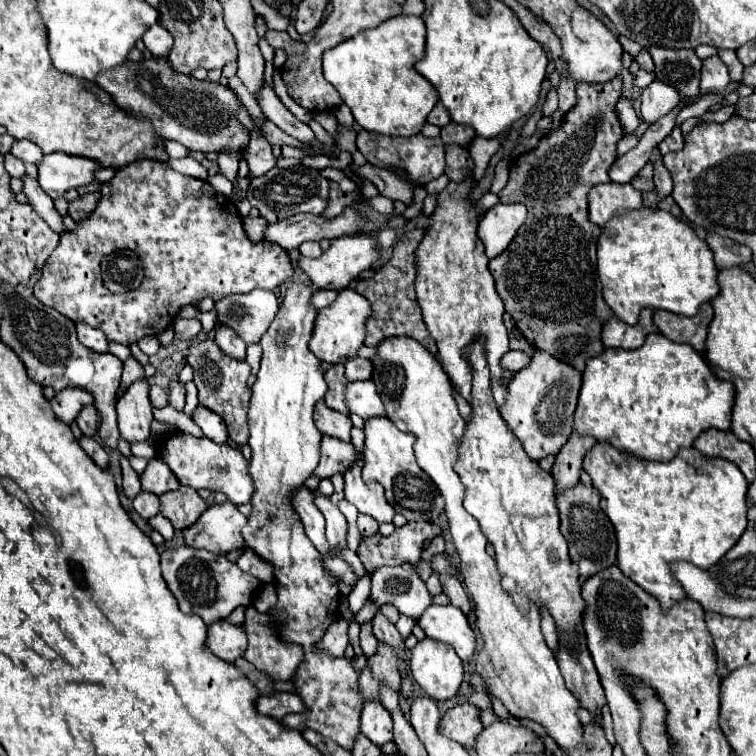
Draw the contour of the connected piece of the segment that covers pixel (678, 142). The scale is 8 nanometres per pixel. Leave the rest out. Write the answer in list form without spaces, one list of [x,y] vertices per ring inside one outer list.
[[[674,127],[672,133],[658,145],[658,149],[660,149],[662,155],[666,155],[666,153],[670,153],[670,151],[680,151],[682,145],[684,145],[684,141],[682,141],[682,131],[680,131],[680,127]]]

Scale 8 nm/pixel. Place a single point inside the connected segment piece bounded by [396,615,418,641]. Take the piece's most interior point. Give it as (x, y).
(405, 625)

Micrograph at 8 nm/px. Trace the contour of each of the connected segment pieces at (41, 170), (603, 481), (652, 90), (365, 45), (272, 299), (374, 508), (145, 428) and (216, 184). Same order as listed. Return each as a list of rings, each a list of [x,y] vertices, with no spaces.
[[[68,153],[44,155],[38,165],[38,183],[52,197],[62,197],[68,189],[80,189],[96,181],[96,171],[102,169],[96,161],[74,157]]]
[[[596,443],[584,457],[584,471],[592,477],[594,487],[602,495],[602,509],[612,521],[618,539],[618,567],[622,573],[638,583],[644,591],[658,599],[662,609],[672,609],[680,599],[688,597],[682,585],[674,579],[670,565],[674,561],[690,561],[700,569],[710,569],[736,545],[746,531],[746,489],[748,481],[742,471],[726,459],[708,459],[696,453],[694,447],[680,449],[680,453],[666,463],[652,463],[622,453],[608,443]]]
[[[650,83],[642,91],[642,123],[652,125],[680,103],[680,95],[666,83]]]
[[[398,15],[390,17],[388,21],[380,23],[374,29],[360,31],[356,37],[350,37],[348,41],[324,53],[322,57],[324,79],[328,79],[338,89],[342,101],[350,107],[356,123],[362,129],[380,135],[402,135],[402,137],[420,133],[430,109],[438,101],[436,89],[414,69],[414,63],[424,55],[424,39],[426,39],[426,27],[422,17]]]
[[[254,289],[244,295],[228,295],[220,299],[216,311],[218,323],[238,331],[246,343],[258,343],[278,311],[278,299],[272,291]]]
[[[362,461],[344,473],[344,495],[360,513],[374,517],[378,523],[392,523],[396,511],[384,501],[384,489],[376,483],[362,483]]]
[[[136,381],[116,403],[120,437],[128,443],[140,443],[150,437],[152,405],[148,399],[148,383]]]
[[[218,173],[218,175],[214,175],[214,177],[208,177],[208,183],[210,183],[218,193],[224,193],[226,197],[228,197],[230,191],[232,191],[232,183],[230,183],[222,173]]]

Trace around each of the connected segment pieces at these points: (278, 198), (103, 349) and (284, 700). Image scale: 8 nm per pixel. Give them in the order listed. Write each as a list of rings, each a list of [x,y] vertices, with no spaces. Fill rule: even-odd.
[[[304,165],[292,167],[292,169],[278,169],[274,167],[270,173],[254,179],[248,187],[248,201],[260,209],[264,219],[280,221],[286,217],[292,217],[294,213],[324,213],[328,205],[328,189],[330,179],[322,177],[318,169],[310,169]]]
[[[78,323],[76,329],[78,329],[78,339],[84,347],[94,349],[98,353],[108,353],[108,339],[104,337],[104,333],[100,329],[94,329],[84,323]]]
[[[274,693],[274,695],[262,695],[256,701],[256,709],[262,715],[268,715],[276,721],[282,721],[284,715],[302,713],[308,707],[302,703],[302,699],[296,693]]]

